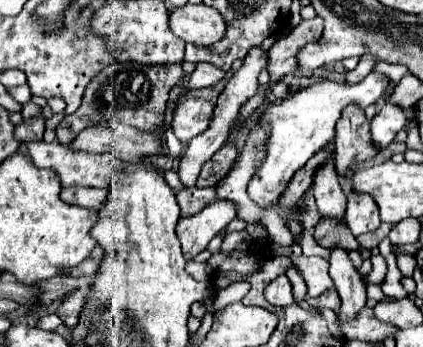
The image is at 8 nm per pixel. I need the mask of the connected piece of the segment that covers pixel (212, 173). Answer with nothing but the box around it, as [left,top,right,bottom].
[196,146,236,188]

